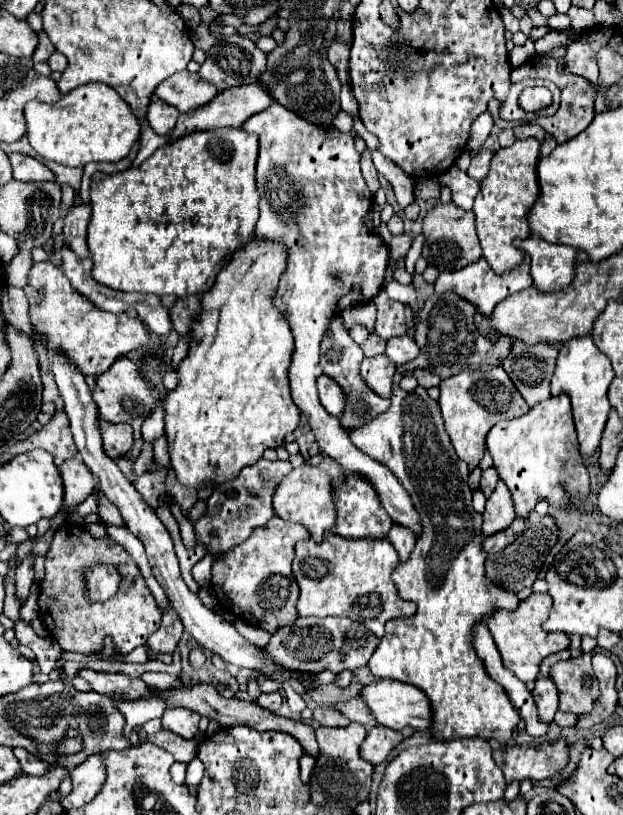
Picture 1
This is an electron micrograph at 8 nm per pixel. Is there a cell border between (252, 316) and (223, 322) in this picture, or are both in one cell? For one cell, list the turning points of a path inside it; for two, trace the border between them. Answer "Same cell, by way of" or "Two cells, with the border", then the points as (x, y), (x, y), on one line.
Same cell, by way of (237, 312)

